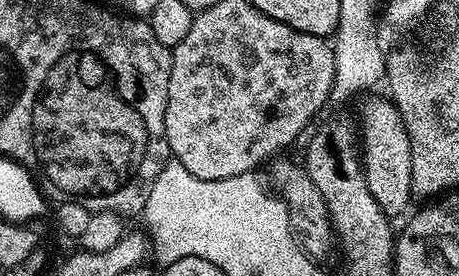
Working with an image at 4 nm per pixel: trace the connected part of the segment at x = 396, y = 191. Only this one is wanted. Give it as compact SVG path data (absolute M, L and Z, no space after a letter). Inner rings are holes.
M370 97L362 105L360 160L366 175L366 186L368 191L372 191L372 199L376 199L387 217L397 219L409 207L412 198L412 151L410 137L398 114L398 108L393 100L383 97Z

